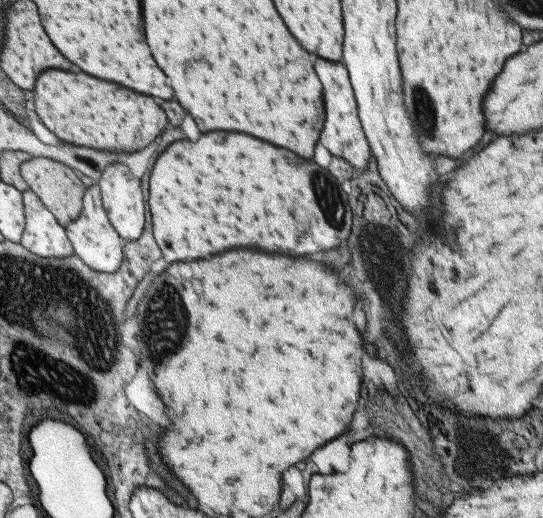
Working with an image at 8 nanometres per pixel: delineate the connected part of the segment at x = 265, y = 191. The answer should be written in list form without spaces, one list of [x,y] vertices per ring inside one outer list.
[[[207,132],[201,134],[199,140],[189,142],[189,140],[179,140],[169,144],[169,148],[165,148],[165,152],[159,154],[151,176],[149,176],[149,200],[147,206],[151,208],[151,226],[153,226],[153,238],[157,242],[157,246],[161,248],[161,254],[167,262],[175,262],[175,260],[195,260],[195,258],[203,258],[207,254],[215,254],[215,252],[223,252],[235,246],[247,246],[247,248],[261,248],[261,250],[269,250],[269,252],[279,252],[279,254],[313,254],[319,250],[327,250],[337,246],[341,240],[345,240],[349,236],[349,228],[351,228],[351,209],[347,206],[347,195],[341,192],[340,182],[329,174],[328,170],[303,160],[299,156],[295,156],[293,152],[285,150],[285,148],[275,148],[271,144],[265,144],[257,138],[251,138],[247,134],[239,134],[239,132]]]

